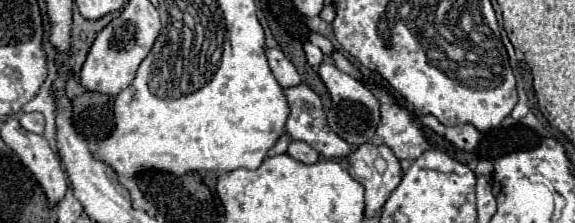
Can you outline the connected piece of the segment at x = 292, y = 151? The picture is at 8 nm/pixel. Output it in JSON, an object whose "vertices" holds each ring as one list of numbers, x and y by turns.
{"vertices":[[290,142,290,146,288,146,288,156,292,156,292,158,296,158,298,162,304,162,304,164,308,164,308,166,312,166,312,164,316,164,318,160,320,160,320,156,318,156,318,152,316,150,312,150,306,142]]}

